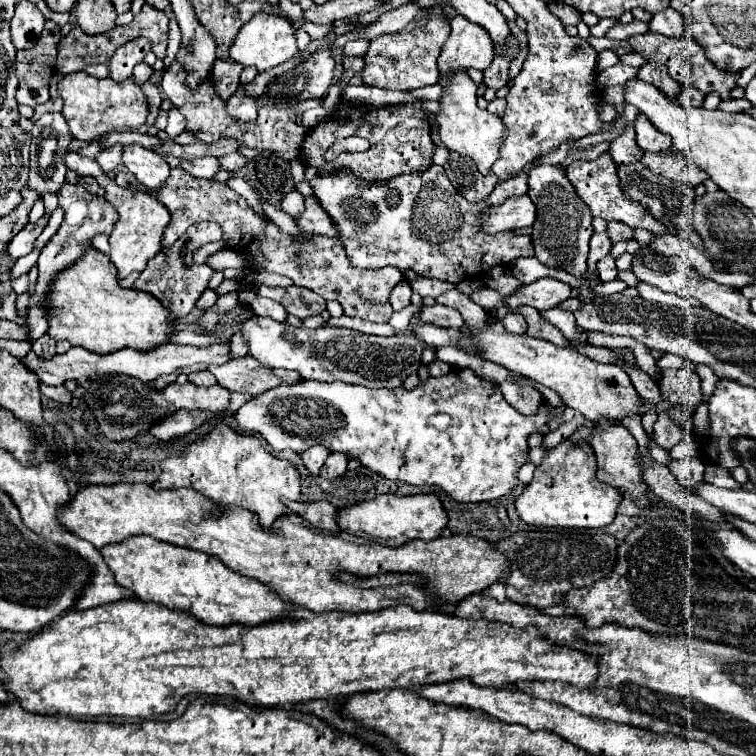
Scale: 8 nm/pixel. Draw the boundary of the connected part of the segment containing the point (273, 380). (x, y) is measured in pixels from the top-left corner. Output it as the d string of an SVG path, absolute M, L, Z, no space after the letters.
M249 356L241 360L229 360L227 364L221 366L195 364L177 370L173 378L157 378L157 380L161 386L165 386L165 382L175 382L178 375L182 373L188 375L206 369L213 372L213 376L223 388L231 392L235 390L241 394L251 394L251 396L263 394L265 390L281 384L295 384L303 380L295 370L269 370L265 366L259 366L259 362L255 362L255 358Z

